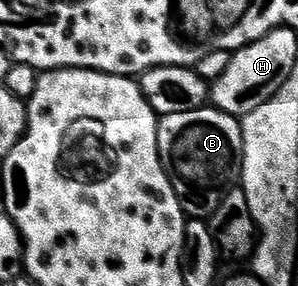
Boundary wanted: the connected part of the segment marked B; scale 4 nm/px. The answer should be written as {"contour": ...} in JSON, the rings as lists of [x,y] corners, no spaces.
{"contour":[[[209,104],[195,112],[160,115],[157,135],[161,163],[173,181],[177,197],[185,201],[185,212],[190,219],[210,218],[217,203],[238,185],[245,151],[241,121]]]}

